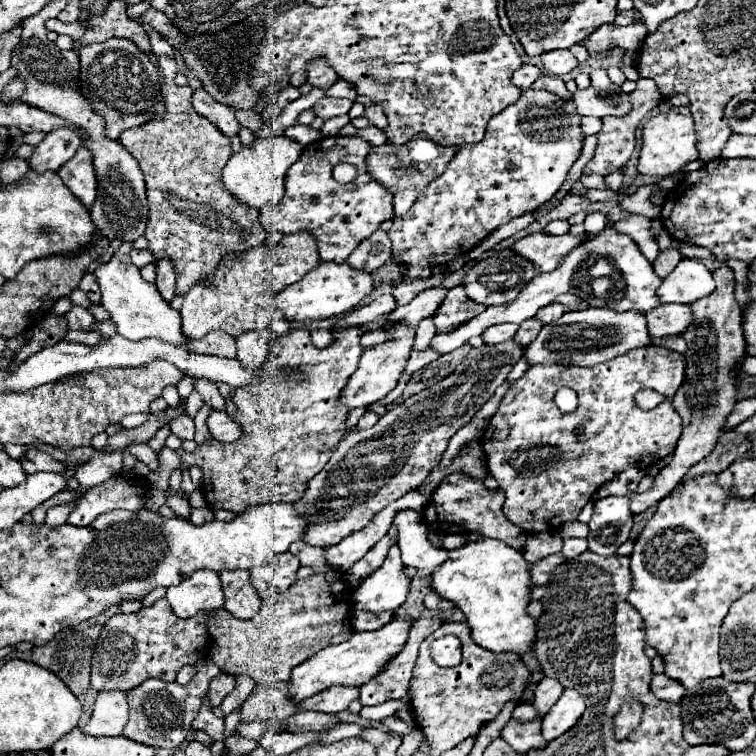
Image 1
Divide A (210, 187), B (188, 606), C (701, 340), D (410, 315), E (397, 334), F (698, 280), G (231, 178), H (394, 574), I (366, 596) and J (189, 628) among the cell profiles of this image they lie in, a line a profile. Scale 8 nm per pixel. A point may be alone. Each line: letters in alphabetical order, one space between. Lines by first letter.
A
B
C
D
E
F
G
H I
J

